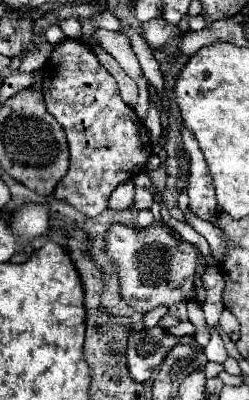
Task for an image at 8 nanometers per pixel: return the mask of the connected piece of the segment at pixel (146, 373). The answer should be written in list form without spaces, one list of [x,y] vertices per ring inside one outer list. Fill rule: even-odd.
[[[161,325],[145,327],[133,333],[127,345],[127,363],[131,377],[139,383],[151,379],[155,369],[163,363],[167,351],[171,351],[177,341],[179,339],[167,333],[167,329]]]

